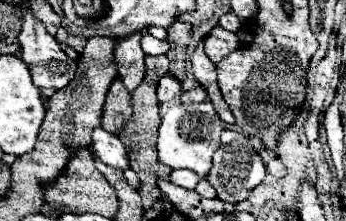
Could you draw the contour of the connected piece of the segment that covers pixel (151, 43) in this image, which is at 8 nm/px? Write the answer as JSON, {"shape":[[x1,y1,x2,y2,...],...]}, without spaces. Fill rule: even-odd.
{"shape":[[154,36,142,38,142,50,146,56,162,56,168,52,168,48,170,48,170,44,166,40,158,40]]}

